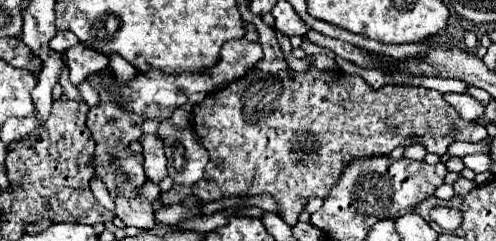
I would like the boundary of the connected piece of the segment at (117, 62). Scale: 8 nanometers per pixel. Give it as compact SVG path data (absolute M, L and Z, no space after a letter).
M113 53L113 55L109 55L109 69L113 69L113 73L117 75L117 79L119 81L123 81L123 83L129 83L129 81L133 81L137 75L137 69L131 65L131 63L127 63L121 55L117 55L117 53Z

